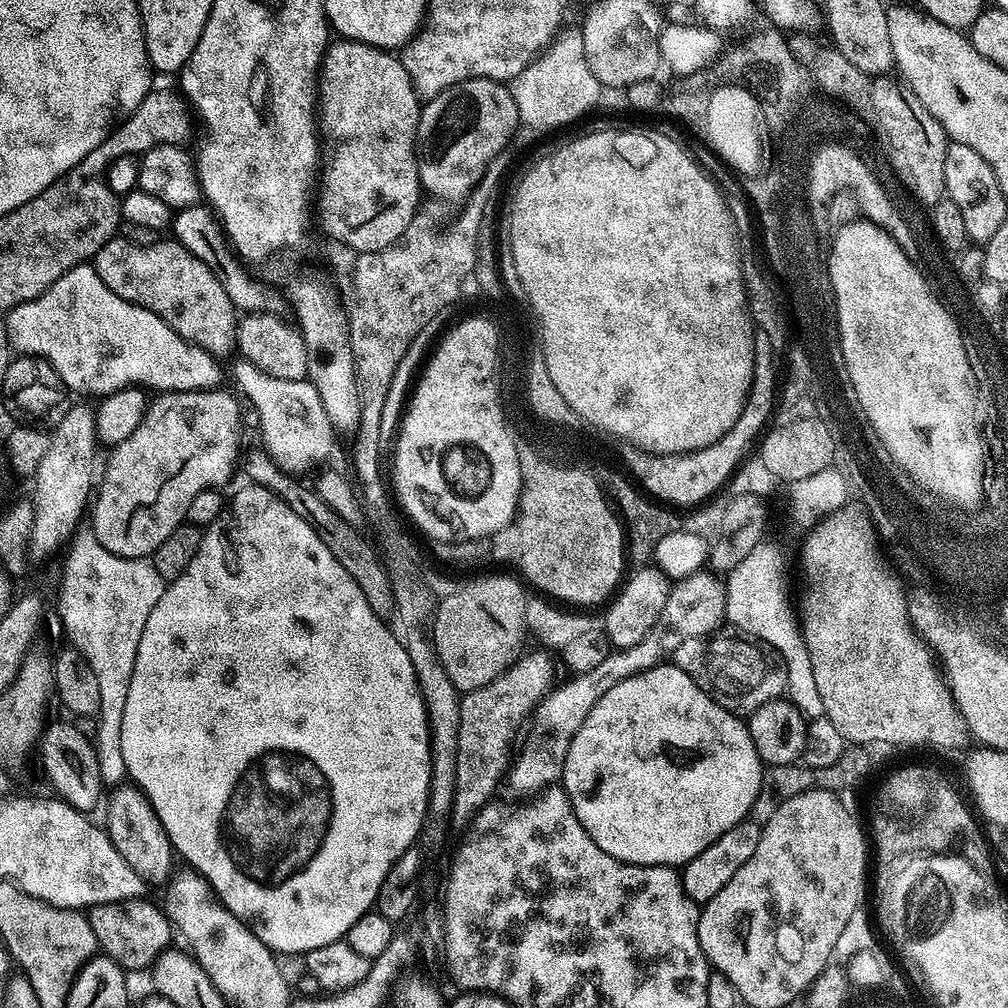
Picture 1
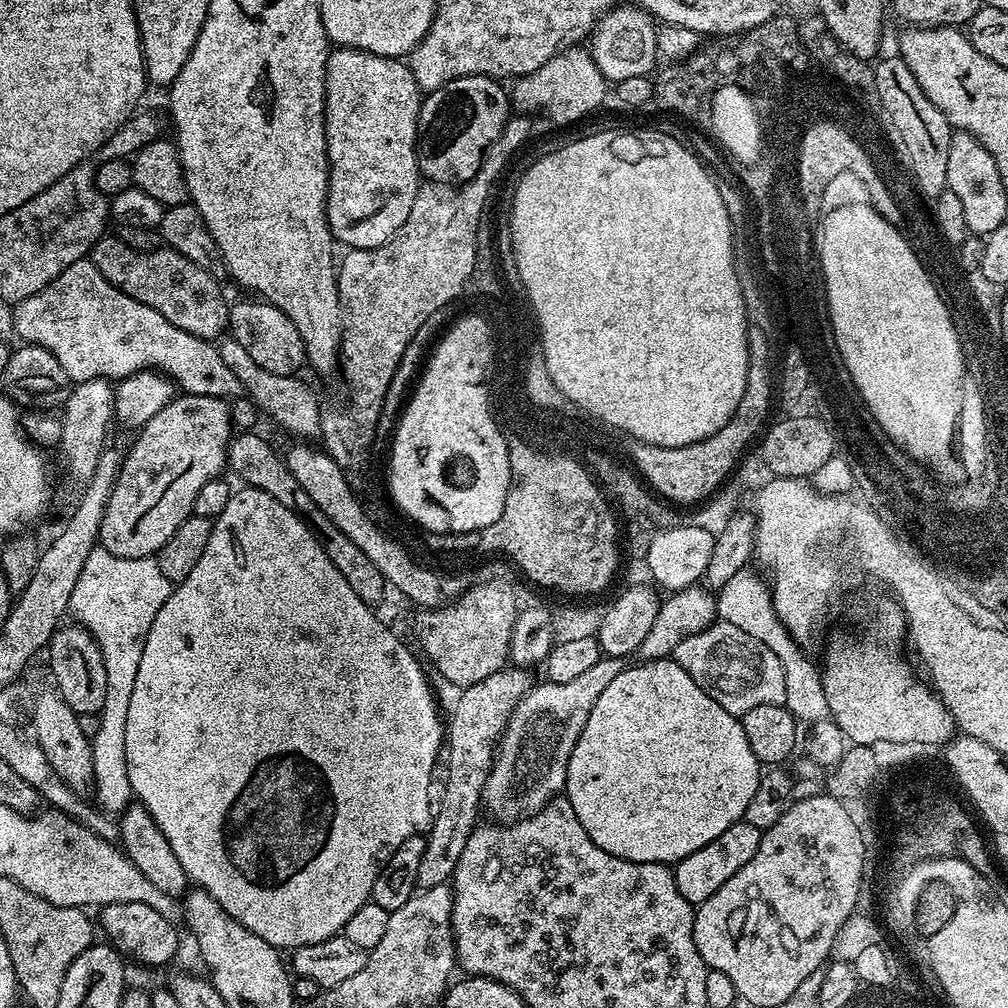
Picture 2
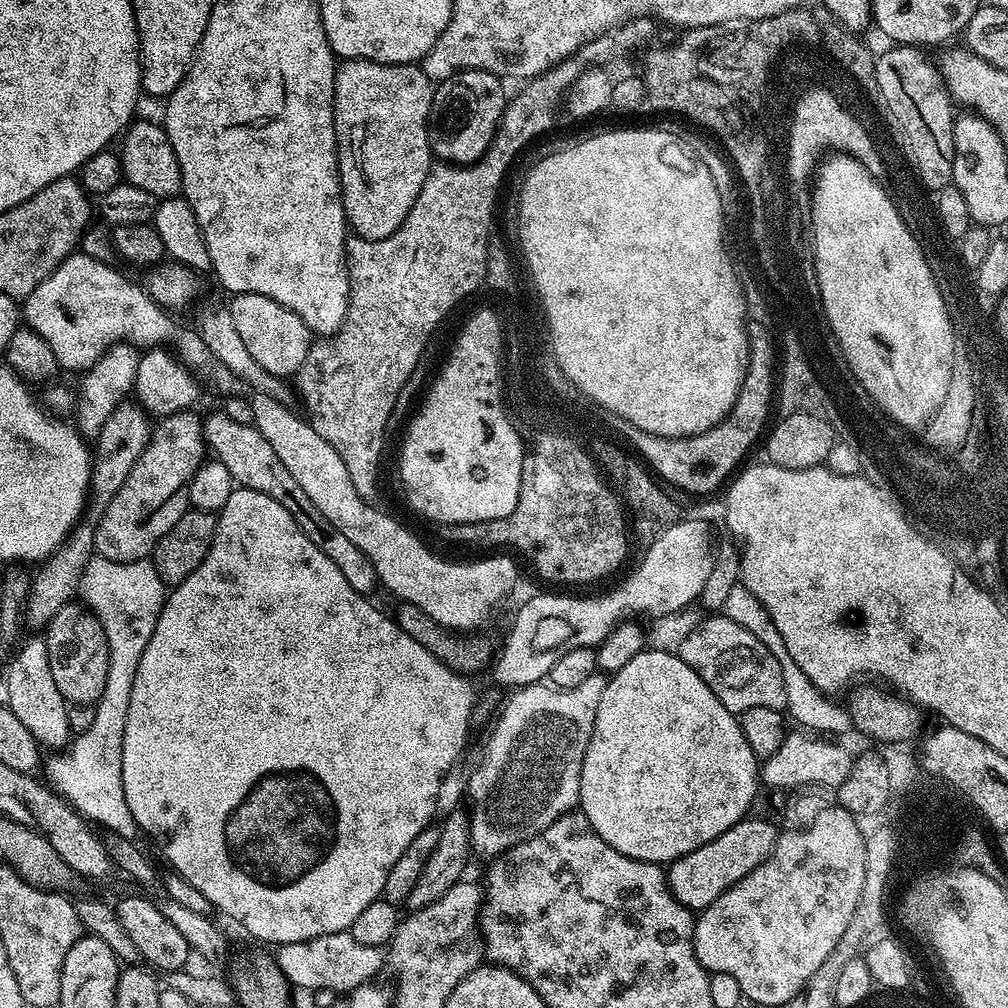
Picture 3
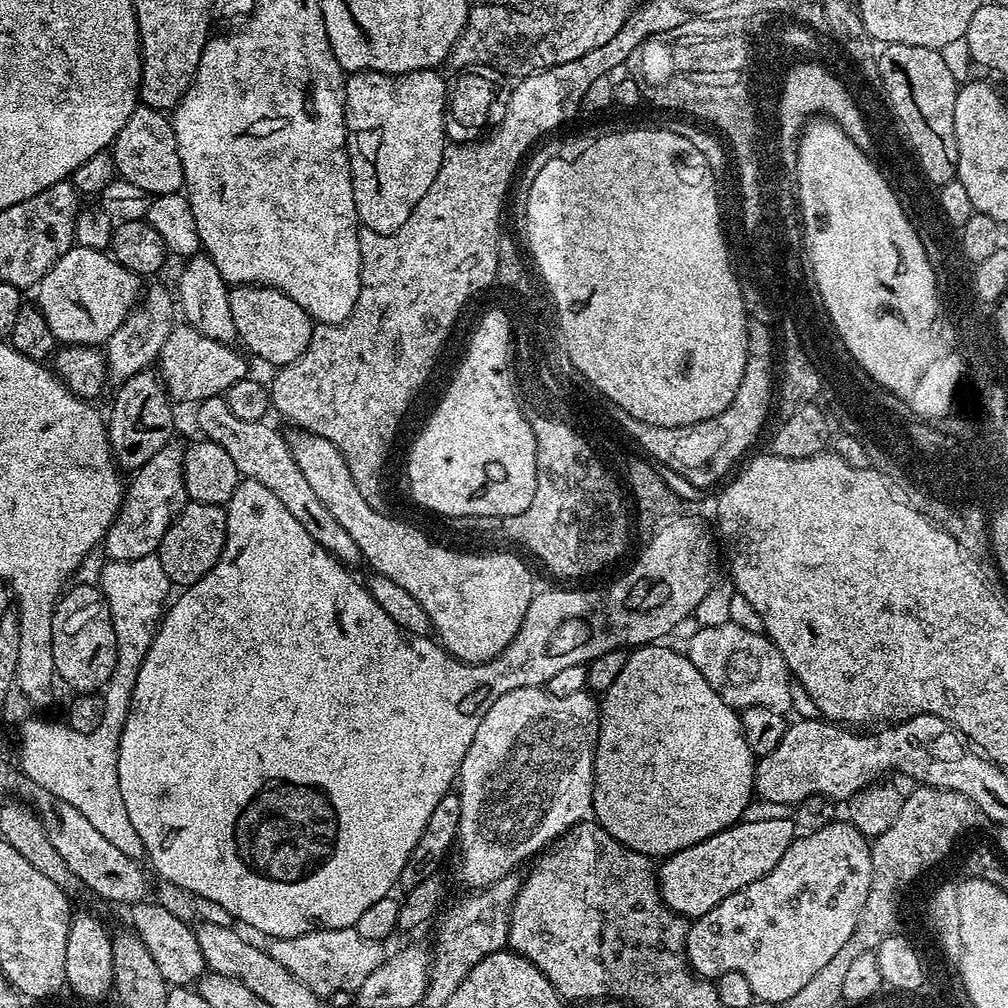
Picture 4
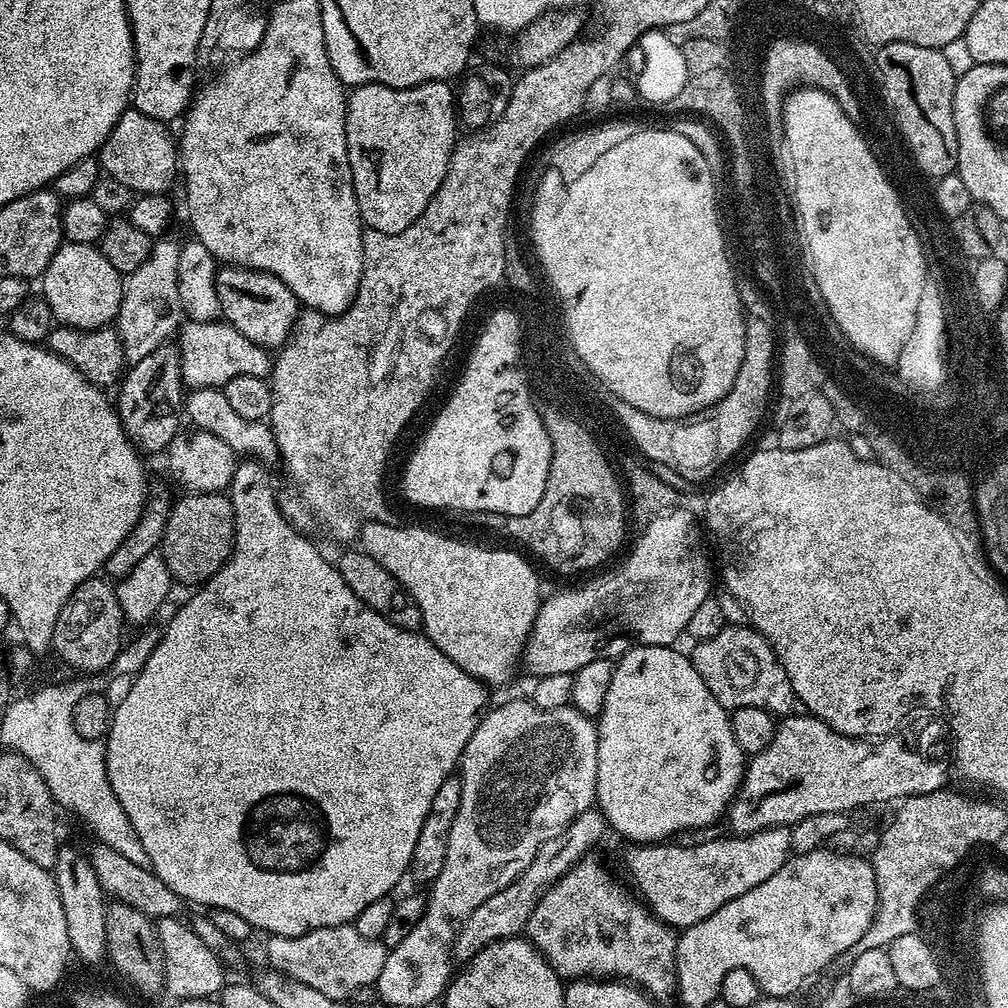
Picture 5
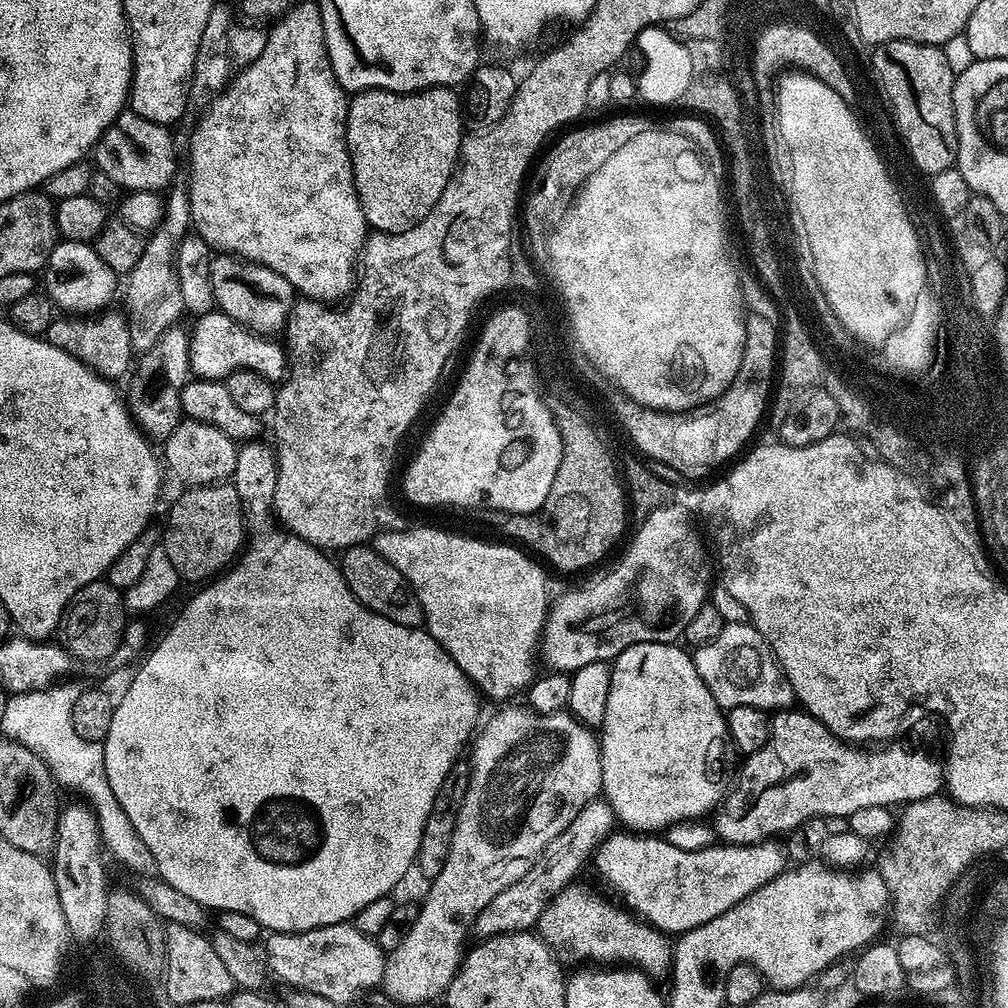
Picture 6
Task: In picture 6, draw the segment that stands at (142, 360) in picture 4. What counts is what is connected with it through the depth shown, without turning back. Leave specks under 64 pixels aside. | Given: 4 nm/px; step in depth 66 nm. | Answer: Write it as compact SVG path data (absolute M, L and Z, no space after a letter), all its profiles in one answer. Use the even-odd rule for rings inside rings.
M172 186L167 189L163 197L164 216L158 222L158 226L147 233L142 258L138 258L134 270L126 274L126 280L128 280L126 315L133 349L140 354L154 346L163 332L171 324L177 323L181 319L179 316L185 315L186 312L182 298L182 286L178 282L176 255L182 238L189 235L192 228L192 215L187 187L176 187Z

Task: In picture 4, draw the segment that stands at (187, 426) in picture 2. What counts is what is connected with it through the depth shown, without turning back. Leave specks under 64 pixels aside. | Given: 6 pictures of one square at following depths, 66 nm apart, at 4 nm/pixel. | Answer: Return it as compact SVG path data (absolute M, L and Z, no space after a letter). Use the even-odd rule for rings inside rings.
M169 442L134 472L131 477L133 480L130 480L126 488L120 515L116 517L112 529L104 535L102 541L102 552L104 548L109 561L137 560L157 551L166 530L174 522L176 515L184 509L185 504L189 503L183 474L182 448L176 442Z

